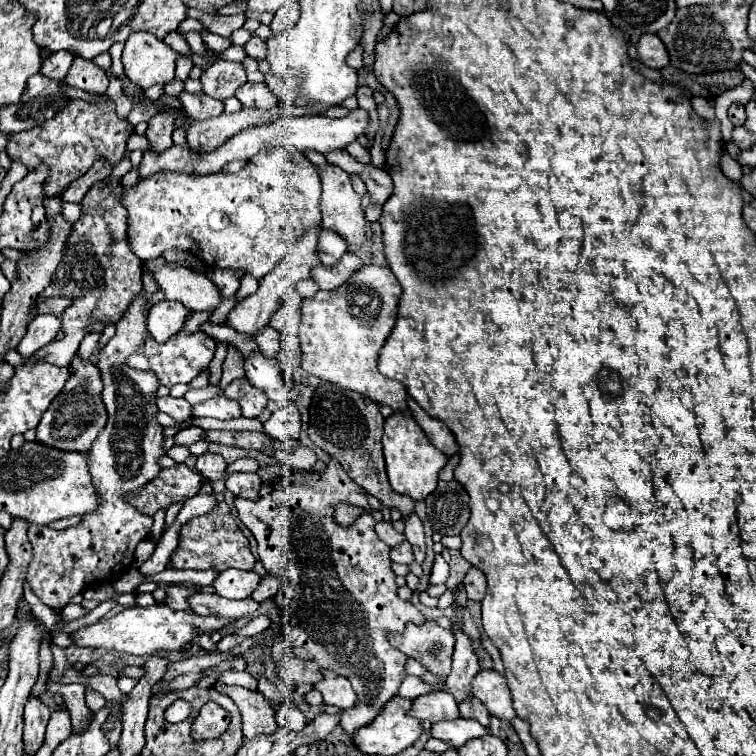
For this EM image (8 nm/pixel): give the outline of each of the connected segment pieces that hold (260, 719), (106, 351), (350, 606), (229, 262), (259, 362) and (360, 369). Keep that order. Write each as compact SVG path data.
M220 681L214 685L214 689L228 695L238 705L238 709L242 713L242 725L244 725L246 739L276 731L276 713L272 707L268 707L262 693L248 691L244 687L236 687L236 685L224 685Z
M142 277L142 281L144 293L132 301L124 321L116 325L116 335L108 341L98 359L98 369L104 383L102 401L108 411L108 423L98 433L88 451L88 469L96 489L98 509L84 515L76 527L68 527L64 531L38 525L28 529L32 561L26 571L26 583L36 593L36 597L52 609L62 609L74 595L82 593L92 583L110 581L128 569L134 559L136 545L148 537L152 527L152 517L136 513L132 505L122 501L122 493L144 487L156 477L156 473L160 473L156 461L166 455L162 451L162 427L156 421L156 389L160 383L156 377L152 377L152 373L128 369L128 365L124 365L128 355L140 351L140 345L148 335L144 307L148 297L156 293L156 285L152 285L148 277Z
M330 459L324 473L296 471L288 477L278 477L270 495L258 501L244 501L240 497L234 499L238 517L258 541L258 559L270 575L284 579L284 589L276 595L276 601L282 613L284 633L292 639L294 655L314 661L322 669L344 675L358 695L356 705L342 713L340 725L348 735L352 735L360 725L372 721L384 703L396 695L400 681L406 677L404 665L408 657L388 645L388 633L402 633L406 623L422 625L426 621L410 601L398 599L394 583L396 575L388 557L390 547L376 537L374 517L370 513L362 513L350 527L344 527L334 519L334 509L342 503L368 509L366 495L368 493L360 489L348 473L344 473L344 469L340 469L338 461Z
M272 147L272 149L262 149L260 153L256 153L256 157L252 157L238 173L212 173L212 175L186 175L186 173L172 173L172 171L164 171L164 173L154 173L150 177L138 179L136 185L126 187L120 185L120 199L122 205L128 211L128 243L134 251L134 255L142 261L152 259L152 257L160 257L166 249L178 247L184 251L190 251L192 255L196 255L198 259L202 259L208 267L220 267L220 269L242 269L246 273L250 273L252 277L264 277L266 273L270 273L279 261L286 255L282 251L282 239L300 239L312 225L320 227L320 209L318 209L318 201L320 201L320 179L318 173L314 169L314 165L296 149L280 149L280 147Z
M252 353L244 361L244 371L246 371L248 383L254 385L256 389L264 391L270 401L276 401L282 405L286 405L290 401L290 393L280 375L280 367L278 367L276 359L270 361L262 353Z
M368 263L354 271L336 291L318 291L310 301L304 299L298 331L302 369L324 381L332 381L342 389L364 393L372 401L388 405L394 411L408 409L404 385L386 379L376 367L378 351L396 323L400 293L402 287L388 267Z

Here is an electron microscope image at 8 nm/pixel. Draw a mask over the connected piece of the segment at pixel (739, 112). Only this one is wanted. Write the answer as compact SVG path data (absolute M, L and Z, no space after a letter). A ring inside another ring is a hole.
M732 103L732 105L730 105L730 109L728 109L728 117L730 117L730 121L734 123L734 127L744 125L744 121L746 121L744 105L740 105L740 103Z

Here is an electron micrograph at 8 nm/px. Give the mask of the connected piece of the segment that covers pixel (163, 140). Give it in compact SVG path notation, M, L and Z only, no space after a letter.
M170 109L168 113L156 113L148 121L146 137L152 143L152 151L164 151L168 145L172 145L172 131L174 131L174 115L176 109Z

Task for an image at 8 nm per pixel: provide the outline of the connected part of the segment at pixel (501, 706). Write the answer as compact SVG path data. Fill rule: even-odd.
M480 671L476 675L476 681L472 685L474 697L478 697L486 709L506 721L512 721L516 717L512 709L512 697L510 689L506 685L506 677L496 671Z

